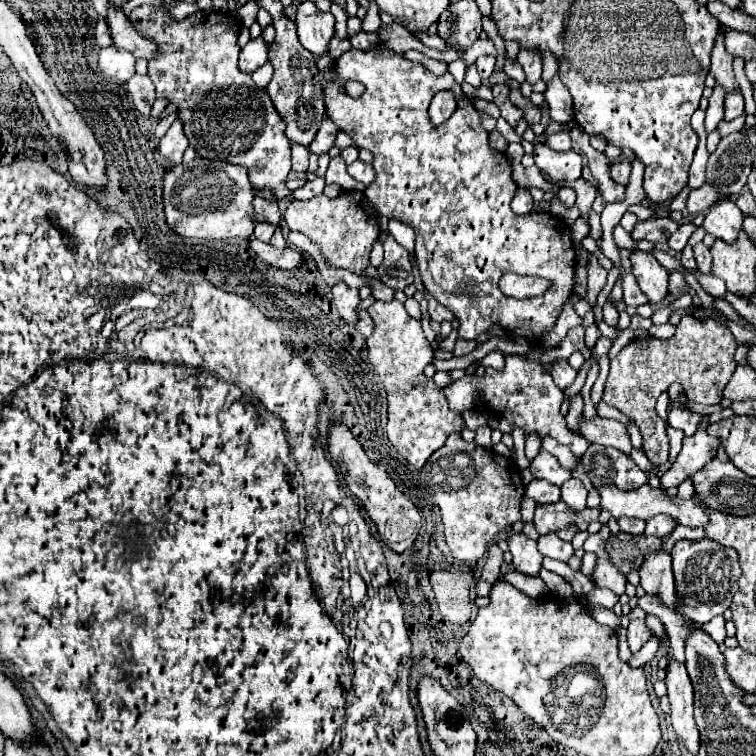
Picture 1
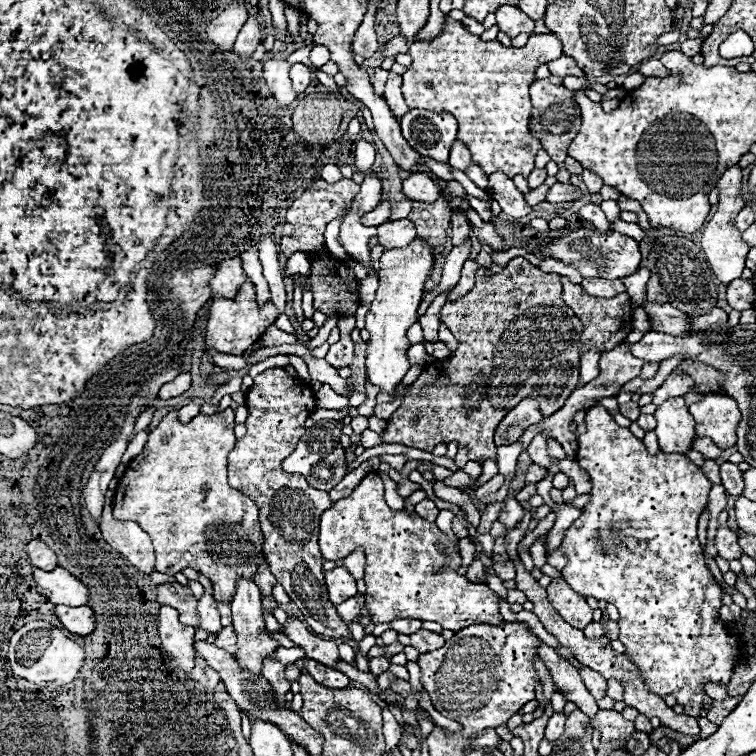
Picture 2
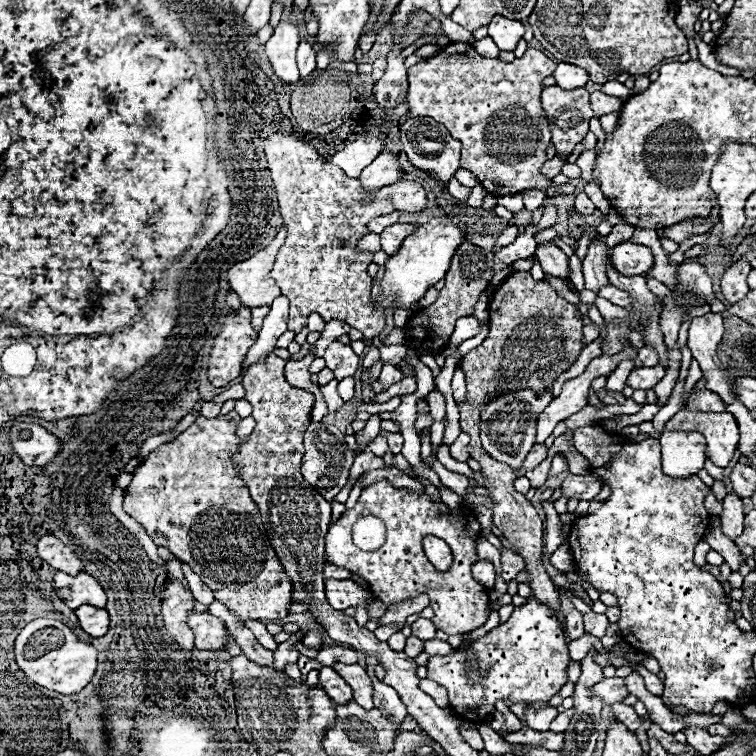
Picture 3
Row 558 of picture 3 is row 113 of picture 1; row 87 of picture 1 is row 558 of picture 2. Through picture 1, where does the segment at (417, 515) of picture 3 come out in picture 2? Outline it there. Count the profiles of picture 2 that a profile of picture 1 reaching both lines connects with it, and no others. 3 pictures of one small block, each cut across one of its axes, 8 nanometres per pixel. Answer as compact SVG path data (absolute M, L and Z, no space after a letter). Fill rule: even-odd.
M370 472L368 476L364 476L362 482L354 488L354 492L352 492L348 498L334 502L332 508L328 508L328 510L320 516L318 543L324 560L340 560L340 558L346 558L350 552L354 552L358 546L364 548L364 554L366 554L366 574L364 574L366 592L364 592L364 598L366 598L366 606L368 606L370 612L372 612L372 622L374 622L374 624L380 624L380 622L392 622L394 618L416 618L416 620L438 622L442 628L458 632L460 628L468 628L468 626L472 626L472 624L502 624L502 622L504 622L502 614L498 612L498 596L496 596L496 594L494 594L486 584L474 584L474 582L470 582L468 578L464 578L464 576L458 575L454 572L454 570L460 566L460 554L454 550L454 546L452 546L452 542L448 540L448 536L442 534L434 522L428 522L428 520L420 518L418 514L396 512L396 510L390 510L390 508L386 506L386 502L384 502L384 484L382 484L382 478L380 478L376 472ZM438 544L442 544L444 550L440 550ZM440 566L446 566L446 570L444 570L442 574L436 574L436 570L438 570Z

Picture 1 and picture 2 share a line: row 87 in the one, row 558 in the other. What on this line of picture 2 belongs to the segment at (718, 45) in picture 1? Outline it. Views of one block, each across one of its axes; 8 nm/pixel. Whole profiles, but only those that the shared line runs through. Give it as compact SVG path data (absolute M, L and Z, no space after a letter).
M718 526L714 546L718 550L718 556L724 560L738 560L742 556L742 550L738 546L738 536L728 526Z

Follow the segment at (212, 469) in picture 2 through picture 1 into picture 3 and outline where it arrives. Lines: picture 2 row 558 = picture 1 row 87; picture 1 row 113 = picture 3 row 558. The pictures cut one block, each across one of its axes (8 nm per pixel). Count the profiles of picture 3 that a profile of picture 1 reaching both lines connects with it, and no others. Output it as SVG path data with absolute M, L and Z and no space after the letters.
M234 410L212 420L198 416L194 424L190 424L182 434L176 436L176 440L152 450L132 474L132 482L124 494L124 510L140 526L144 526L144 530L158 546L168 548L180 562L190 564L190 568L204 580L204 584L212 588L214 598L228 606L228 610L232 610L240 620L280 620L288 614L288 606L292 602L292 588L266 536L258 506L250 498L250 492L244 482L238 478L238 472L232 462L232 454L242 442L236 436L238 422L240 416Z

